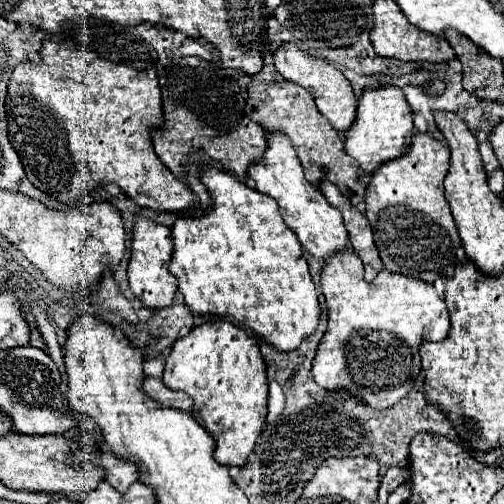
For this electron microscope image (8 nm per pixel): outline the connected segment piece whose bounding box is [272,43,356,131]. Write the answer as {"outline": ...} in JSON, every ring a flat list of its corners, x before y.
{"outline":[[292,43,280,45,276,51,272,51,272,57,274,57,276,71,284,79,298,83,312,93,312,97,318,105,318,111,332,123,332,127,336,127,338,131,346,131,352,125,354,115,356,115,356,97,350,87,350,81,342,75,342,71,338,71,334,65,330,65,324,59,316,59,316,57,300,51]]}

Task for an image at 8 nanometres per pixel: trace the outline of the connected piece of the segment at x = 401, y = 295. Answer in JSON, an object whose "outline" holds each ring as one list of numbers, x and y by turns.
{"outline":[[348,247,344,255,336,255,336,259,328,259,328,263,324,263,322,293,328,307,328,329,320,339,312,365,316,383,328,391,350,391,376,409,392,407,414,387,422,369,418,355,420,345,424,341,442,341,448,335,450,319,444,299,436,293,434,285,424,283,422,279,408,279,406,275,396,275,386,269,382,269,378,277,368,283,364,279,362,261,352,247]]}

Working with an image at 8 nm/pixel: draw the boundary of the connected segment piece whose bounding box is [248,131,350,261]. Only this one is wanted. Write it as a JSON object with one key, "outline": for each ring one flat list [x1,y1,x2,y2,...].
{"outline":[[272,131,272,133,266,133,266,141,268,141,266,153,258,161,248,165,248,175,254,179,256,189,278,201,284,221,288,221,288,227,296,233,296,237,300,239,308,257,324,261,330,255,346,249,350,239,348,239,348,231,342,223,340,211,326,201,326,197,320,193,318,187,312,187,304,179,298,155,296,155,288,135,284,135,282,131]]}

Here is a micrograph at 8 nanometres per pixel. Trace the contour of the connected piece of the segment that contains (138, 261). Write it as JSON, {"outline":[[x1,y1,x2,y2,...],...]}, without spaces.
{"outline":[[138,215,134,223,134,241,132,241,132,253,128,263,128,279,130,279,132,291,136,293,138,299,144,301,148,309,162,309,174,301,178,283,176,283,176,277,168,271,170,259,172,259,170,229,148,217]]}

